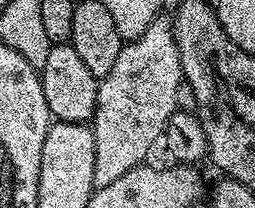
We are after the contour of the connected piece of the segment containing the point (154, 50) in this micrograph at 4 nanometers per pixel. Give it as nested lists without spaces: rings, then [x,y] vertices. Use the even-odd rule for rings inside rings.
[[[158,16],[144,35],[123,44],[112,71],[98,83],[92,122],[96,139],[96,172],[92,175],[95,189],[108,187],[108,183],[149,158],[146,156],[153,151],[154,144],[162,141],[168,119],[178,109],[176,87],[183,80],[174,23],[169,16]]]

